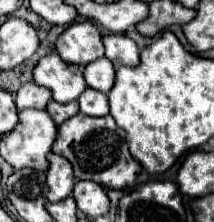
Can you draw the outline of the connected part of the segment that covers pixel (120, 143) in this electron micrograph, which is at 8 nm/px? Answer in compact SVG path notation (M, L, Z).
M76 113L58 127L54 153L66 157L72 163L76 179L88 179L108 189L132 189L142 169L138 161L130 155L126 133L116 125L112 115L88 117L84 113Z

